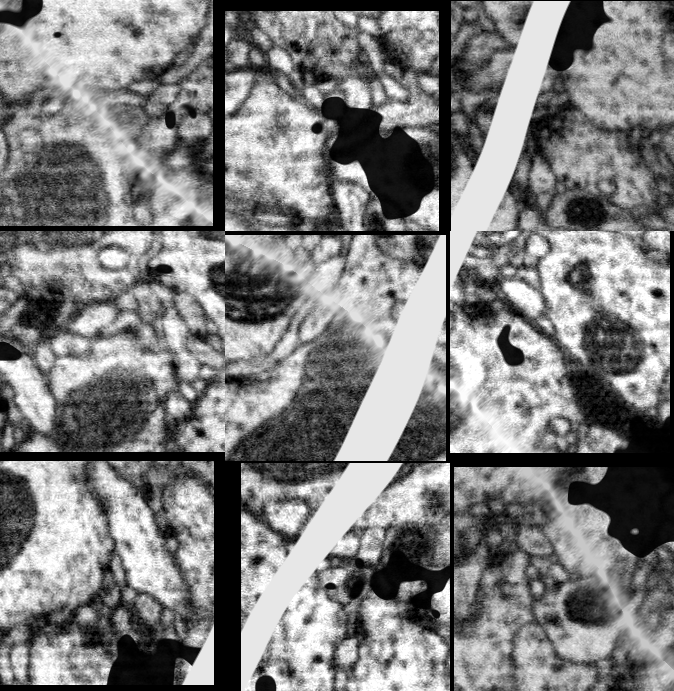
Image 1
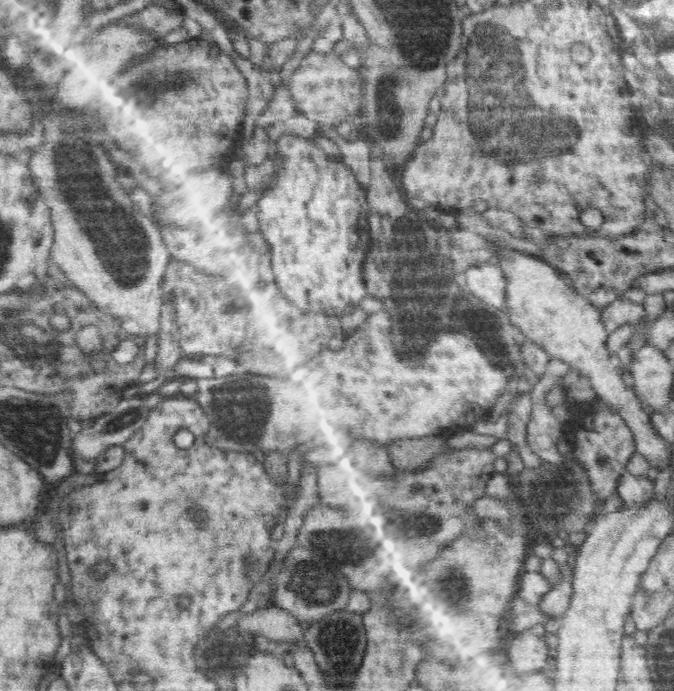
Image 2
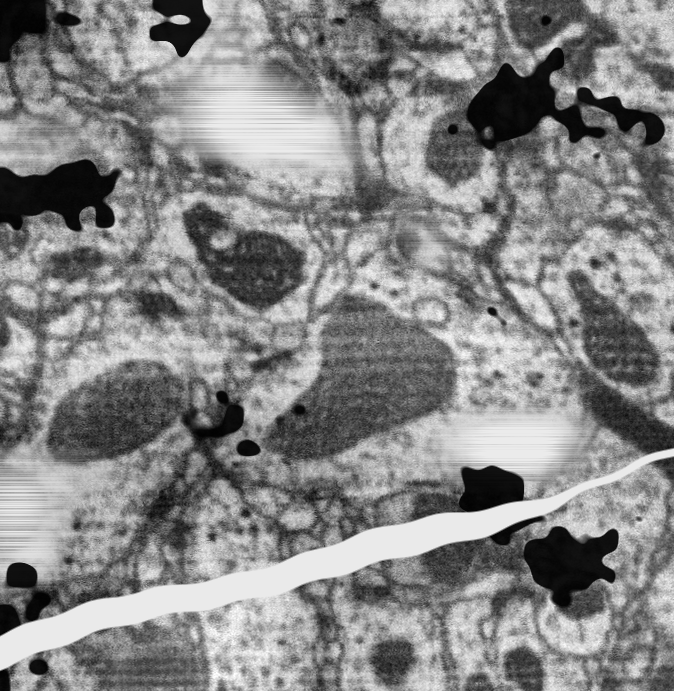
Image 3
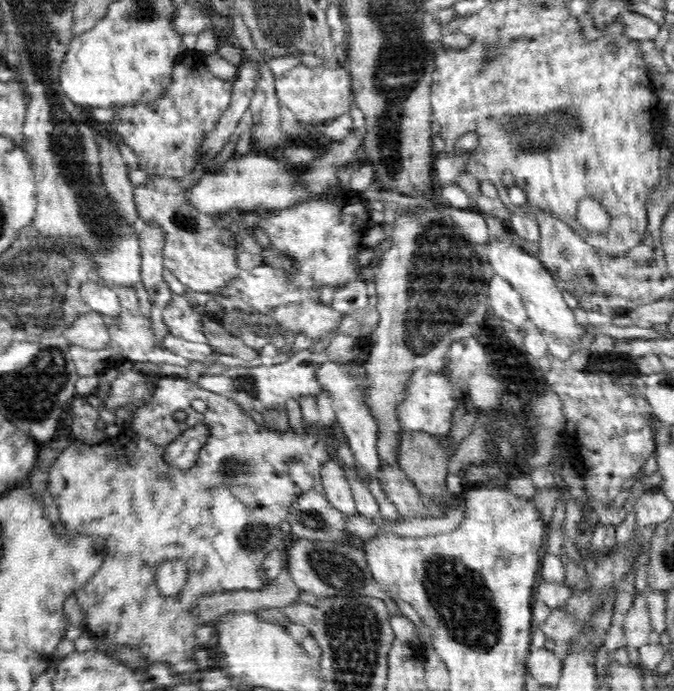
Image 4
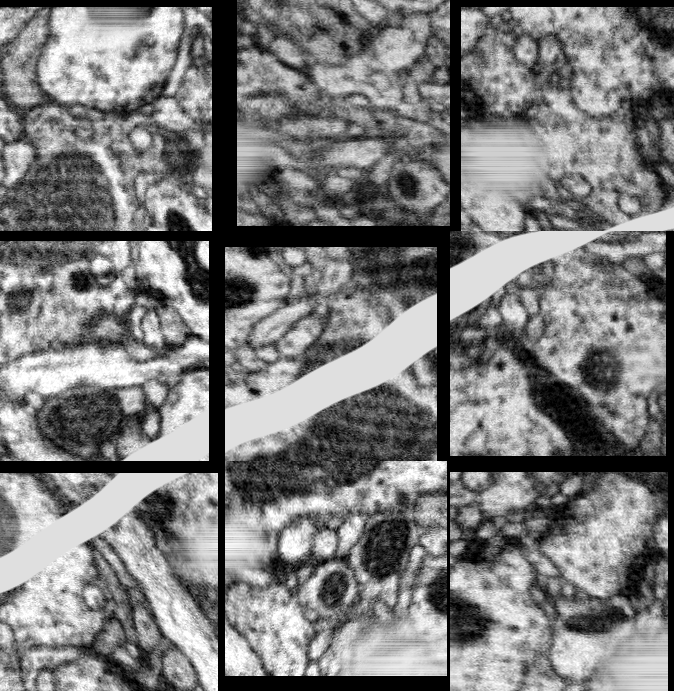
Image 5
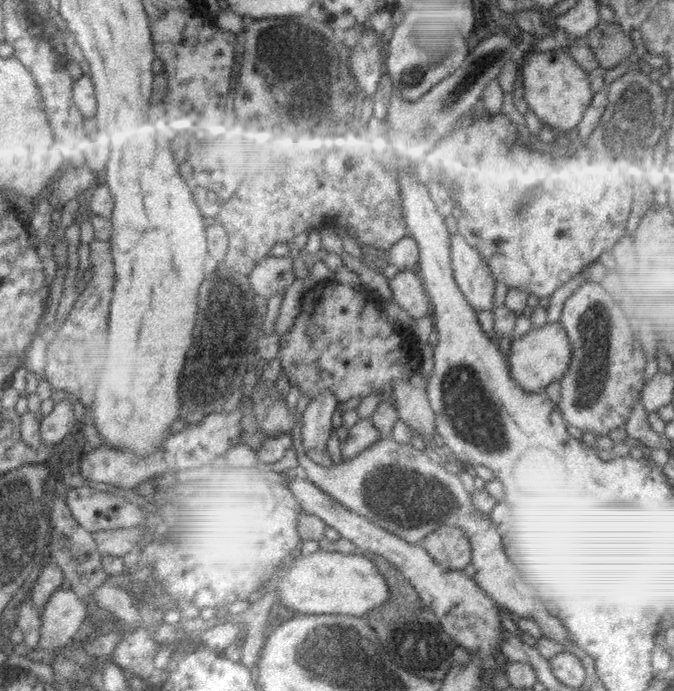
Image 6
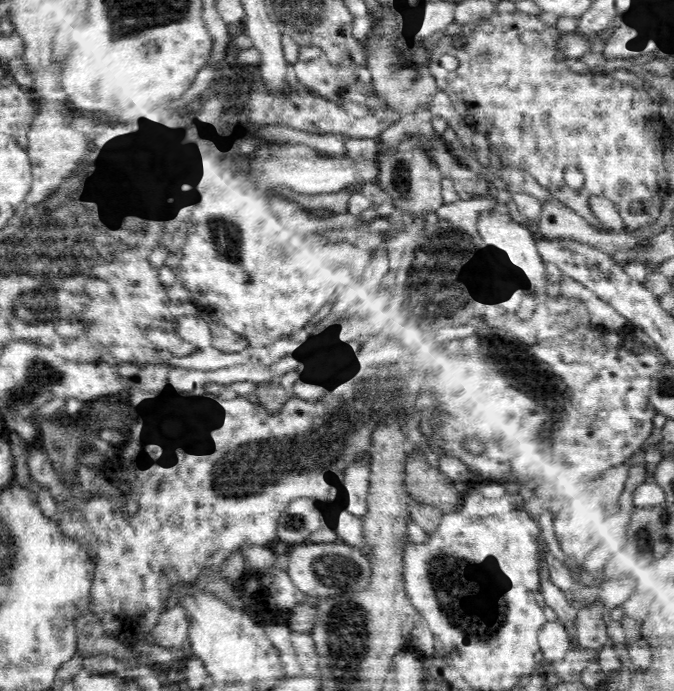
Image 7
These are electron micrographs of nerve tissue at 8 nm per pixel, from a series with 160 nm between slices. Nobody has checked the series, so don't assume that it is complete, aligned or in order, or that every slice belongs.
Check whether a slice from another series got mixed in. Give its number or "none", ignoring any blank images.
6

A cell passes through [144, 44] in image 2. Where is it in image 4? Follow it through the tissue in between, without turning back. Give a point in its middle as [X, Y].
[132, 54]

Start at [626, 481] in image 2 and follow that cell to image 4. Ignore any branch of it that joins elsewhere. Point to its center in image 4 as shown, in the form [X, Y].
[653, 508]

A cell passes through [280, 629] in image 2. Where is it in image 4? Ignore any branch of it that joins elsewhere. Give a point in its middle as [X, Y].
[212, 607]

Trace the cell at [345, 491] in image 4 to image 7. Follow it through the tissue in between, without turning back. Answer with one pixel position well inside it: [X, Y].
[348, 528]

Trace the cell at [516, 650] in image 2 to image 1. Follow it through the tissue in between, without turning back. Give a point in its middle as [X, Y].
[586, 618]

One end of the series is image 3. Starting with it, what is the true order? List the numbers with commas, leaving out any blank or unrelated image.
3, 1, 5, 7, 4, 2

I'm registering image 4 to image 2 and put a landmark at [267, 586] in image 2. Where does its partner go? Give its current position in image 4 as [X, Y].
[271, 567]

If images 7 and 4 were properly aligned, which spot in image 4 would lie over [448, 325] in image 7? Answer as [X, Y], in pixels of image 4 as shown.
[457, 329]

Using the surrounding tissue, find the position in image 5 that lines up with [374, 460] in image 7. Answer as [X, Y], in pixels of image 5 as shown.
[386, 477]

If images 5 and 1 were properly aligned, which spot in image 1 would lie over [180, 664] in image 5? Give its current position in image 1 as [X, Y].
[156, 609]

